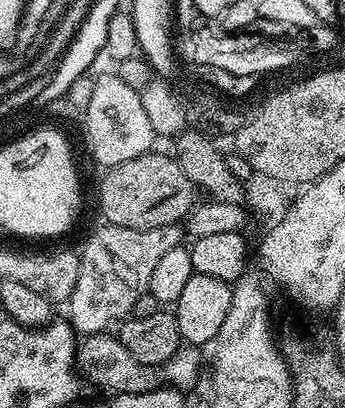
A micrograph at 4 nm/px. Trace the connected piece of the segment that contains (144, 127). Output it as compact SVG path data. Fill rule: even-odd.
M115 74L101 77L98 75L94 79L91 102L84 108L83 117L85 117L85 144L89 147L94 162L102 164L102 169L108 170L123 162L131 162L131 158L139 158L154 147L155 137L151 130L151 122L143 111L141 93L136 92L131 86L127 86L127 82L123 82L123 78L119 78Z

